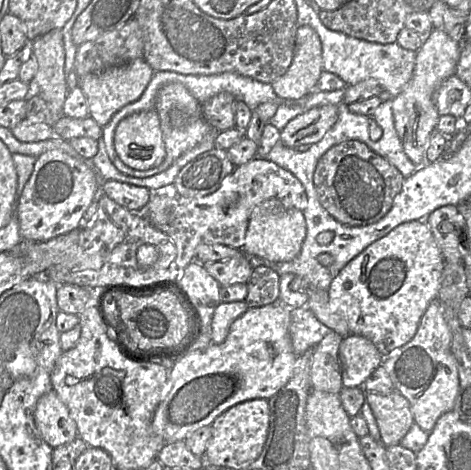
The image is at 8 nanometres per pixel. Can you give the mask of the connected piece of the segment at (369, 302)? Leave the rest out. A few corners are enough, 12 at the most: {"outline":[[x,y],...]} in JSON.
{"outline":[[400,224],[332,279],[330,310],[386,357],[438,298],[442,252]]}

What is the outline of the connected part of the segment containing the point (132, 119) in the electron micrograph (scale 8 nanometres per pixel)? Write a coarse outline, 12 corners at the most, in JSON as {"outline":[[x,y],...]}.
{"outline":[[156,109],[122,119],[119,158],[133,169],[159,166],[166,150]]}

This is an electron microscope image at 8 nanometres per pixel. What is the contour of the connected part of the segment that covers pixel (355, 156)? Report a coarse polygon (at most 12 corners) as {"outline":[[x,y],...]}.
{"outline":[[358,140],[319,159],[314,185],[335,220],[384,217],[404,180]]}

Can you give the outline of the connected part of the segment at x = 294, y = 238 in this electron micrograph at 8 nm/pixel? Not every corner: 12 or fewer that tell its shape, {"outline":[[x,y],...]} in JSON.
{"outline":[[270,198],[249,218],[245,254],[273,263],[298,256],[303,211]]}

